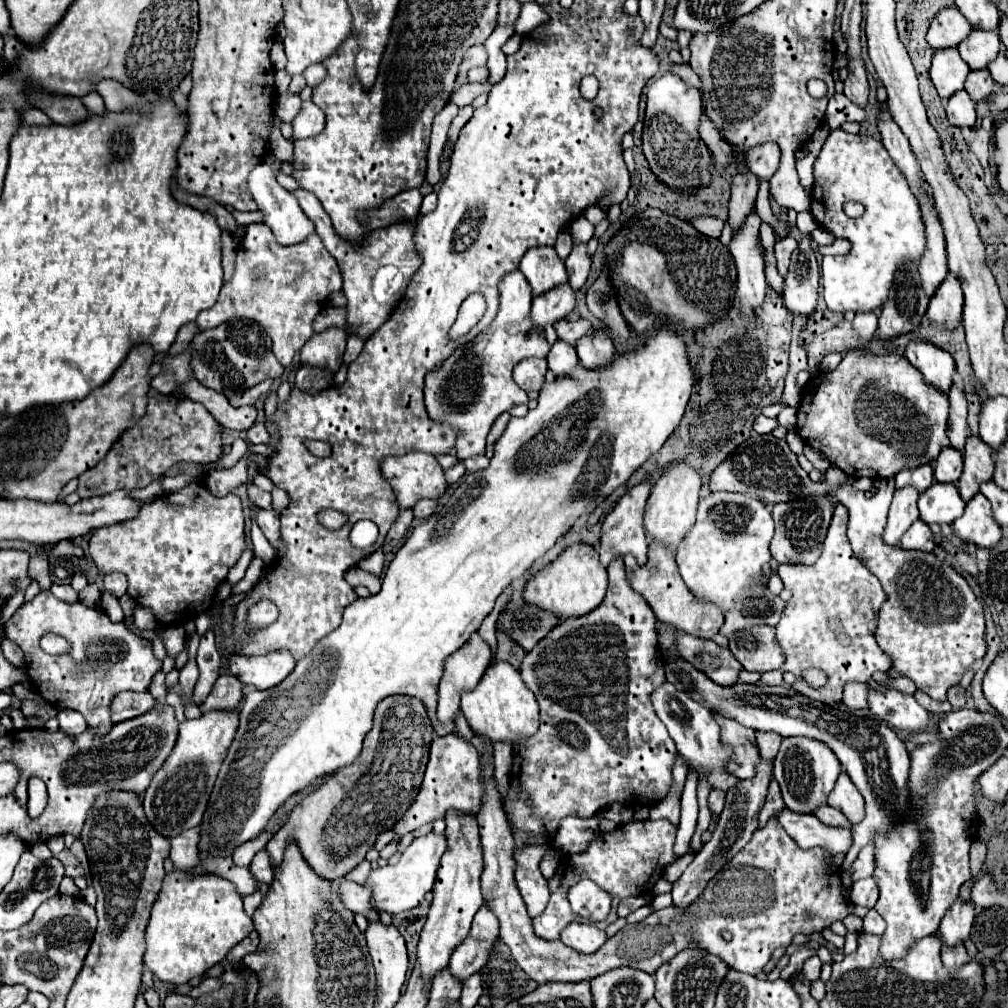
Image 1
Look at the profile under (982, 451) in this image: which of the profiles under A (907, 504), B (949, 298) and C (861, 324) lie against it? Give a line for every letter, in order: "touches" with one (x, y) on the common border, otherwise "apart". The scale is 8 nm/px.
A: apart
B: apart
C: apart

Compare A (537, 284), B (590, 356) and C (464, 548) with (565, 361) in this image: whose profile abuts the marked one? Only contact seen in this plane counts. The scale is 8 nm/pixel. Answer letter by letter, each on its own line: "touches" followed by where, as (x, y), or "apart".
A: apart
B: touches (577, 354)
C: touches (567, 374)

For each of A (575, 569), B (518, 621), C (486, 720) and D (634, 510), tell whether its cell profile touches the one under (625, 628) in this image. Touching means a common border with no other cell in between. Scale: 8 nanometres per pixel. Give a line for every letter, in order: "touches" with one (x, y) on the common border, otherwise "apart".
A: touches (597, 605)
B: touches (543, 639)
C: touches (538, 707)
D: touches (613, 559)

